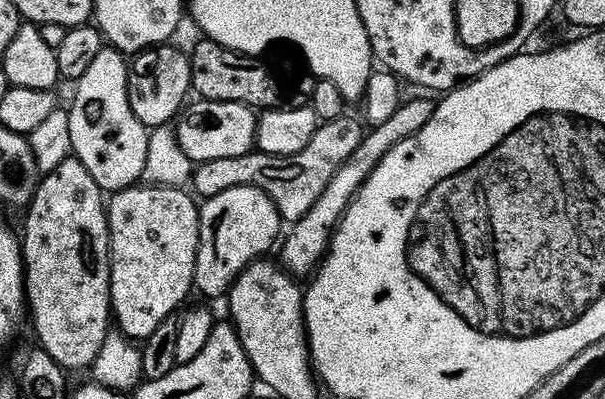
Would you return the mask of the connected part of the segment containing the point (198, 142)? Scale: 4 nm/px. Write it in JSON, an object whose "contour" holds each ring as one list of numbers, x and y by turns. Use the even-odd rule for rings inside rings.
{"contour":[[194,99,181,110,176,121,180,151,193,163,208,159,228,159,228,155,244,155,255,148,254,136,258,119,255,110,244,103]]}

